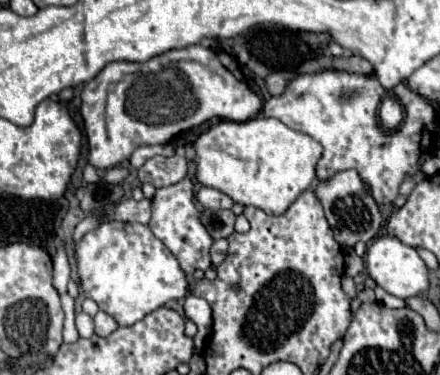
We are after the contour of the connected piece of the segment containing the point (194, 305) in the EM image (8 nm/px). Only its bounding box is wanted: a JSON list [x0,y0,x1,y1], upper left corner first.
[184,295,212,349]

